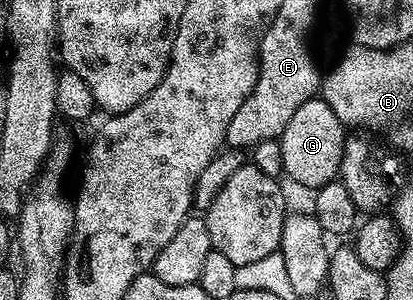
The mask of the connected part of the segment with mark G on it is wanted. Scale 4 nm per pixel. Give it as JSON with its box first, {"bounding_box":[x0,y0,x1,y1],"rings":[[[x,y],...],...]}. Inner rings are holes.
{"bounding_box":[279,97,348,192],"rings":[[[322,97],[305,100],[305,104],[301,104],[301,108],[297,108],[295,115],[289,119],[289,124],[285,124],[285,132],[279,137],[283,174],[291,177],[297,185],[304,186],[308,192],[336,181],[348,137],[343,122],[337,120],[337,112],[333,112]]]}

